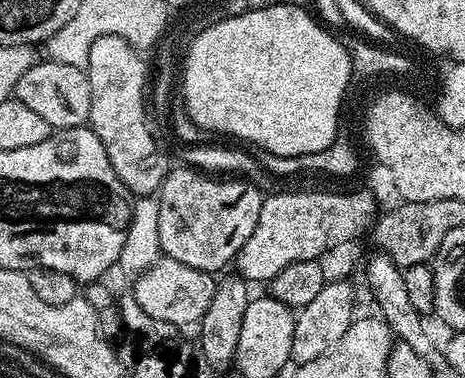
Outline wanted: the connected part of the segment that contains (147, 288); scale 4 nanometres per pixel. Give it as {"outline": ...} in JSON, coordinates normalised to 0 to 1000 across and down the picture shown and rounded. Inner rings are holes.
{"outline":[[[361,677],[344,680],[335,698],[308,717],[299,741],[290,786],[303,802],[305,820],[335,854],[342,849],[376,862],[430,854],[458,794],[467,754],[456,722],[398,704]]]}

